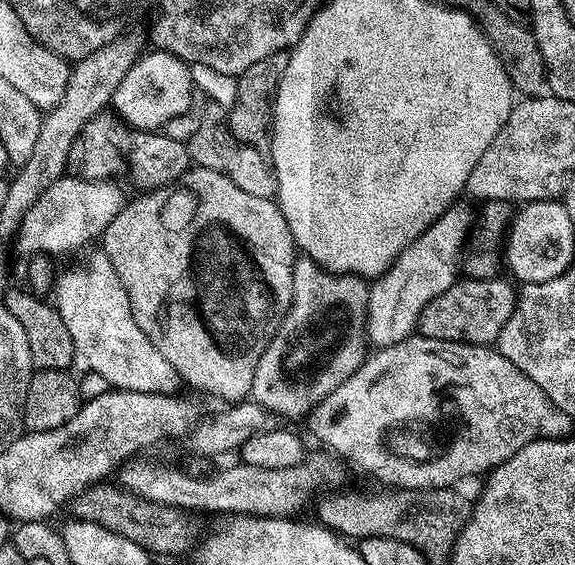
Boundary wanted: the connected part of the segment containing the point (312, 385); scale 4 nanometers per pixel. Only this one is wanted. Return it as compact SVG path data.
M305 255L299 256L294 262L292 287L294 288L294 298L290 304L290 309L286 312L285 319L280 323L276 335L270 340L270 345L264 351L264 355L260 355L260 363L256 367L256 375L252 379L252 387L250 388L254 401L270 412L281 414L286 419L288 417L305 418L325 397L332 395L332 391L336 391L336 387L340 387L340 383L347 381L368 356L366 329L360 329L360 339L358 339L358 333L354 333L352 339L348 341L348 345L344 345L342 353L338 353L338 357L332 359L332 363L328 363L328 367L274 367L272 361L278 361L278 353L282 351L282 347L286 347L288 335L292 333L290 329L292 327L298 329L298 325L302 325L300 321L304 317L300 317L300 311L304 311L304 309L328 309L326 305L332 299L336 299L336 295L342 295L342 293L354 293L354 301L358 301L356 303L358 313L368 311L370 285L365 280L356 283L356 276L353 273L335 273L323 269L311 257Z

